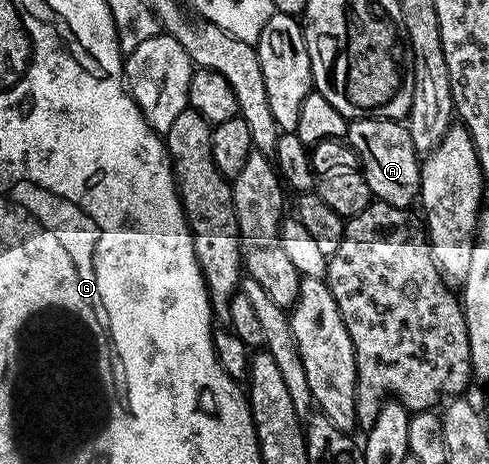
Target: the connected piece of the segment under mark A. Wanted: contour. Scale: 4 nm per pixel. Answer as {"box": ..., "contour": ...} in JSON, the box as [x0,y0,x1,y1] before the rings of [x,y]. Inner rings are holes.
{"box":[344,117,422,210],"contour":[[[359,117],[347,124],[344,141],[354,148],[360,171],[377,200],[405,210],[411,208],[413,201],[415,204],[419,200],[422,187],[420,154],[402,121],[389,121],[383,117]]]}

